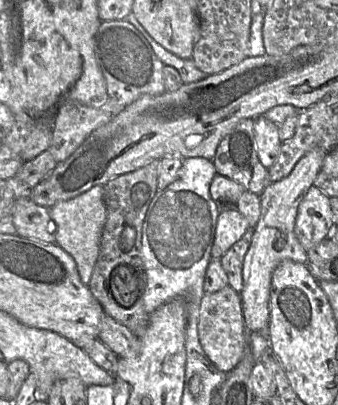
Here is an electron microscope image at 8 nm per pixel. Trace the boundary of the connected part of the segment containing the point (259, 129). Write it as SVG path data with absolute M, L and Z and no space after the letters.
M263 115L254 119L254 132L257 153L260 162L269 169L278 159L281 140L279 138L279 125Z

